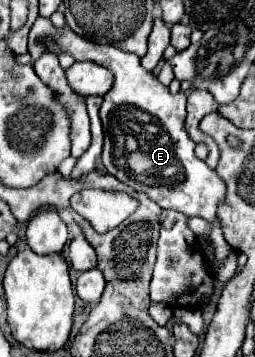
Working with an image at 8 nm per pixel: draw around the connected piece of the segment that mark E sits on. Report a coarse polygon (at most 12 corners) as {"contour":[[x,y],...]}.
{"contour":[[37,18],[45,52],[115,74],[101,112],[103,166],[161,208],[211,226],[225,184],[185,132],[181,82],[169,94],[137,54]]}

